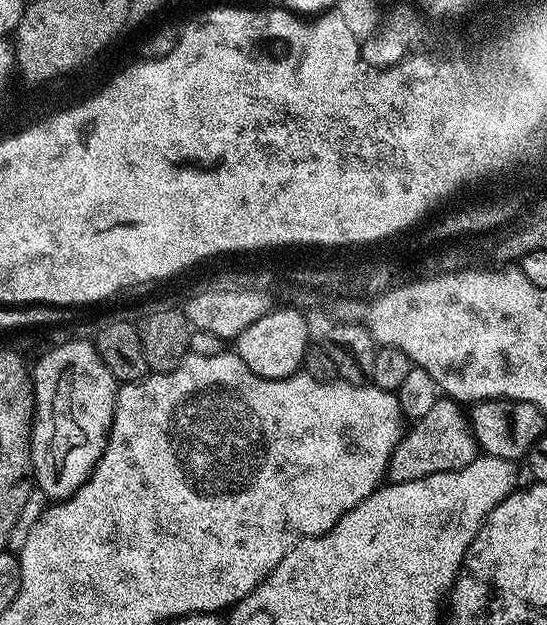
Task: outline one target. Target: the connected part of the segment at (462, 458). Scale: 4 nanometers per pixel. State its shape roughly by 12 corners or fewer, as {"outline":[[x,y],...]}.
{"outline":[[439,399],[390,452],[393,483],[468,467],[480,450],[459,402]]}

